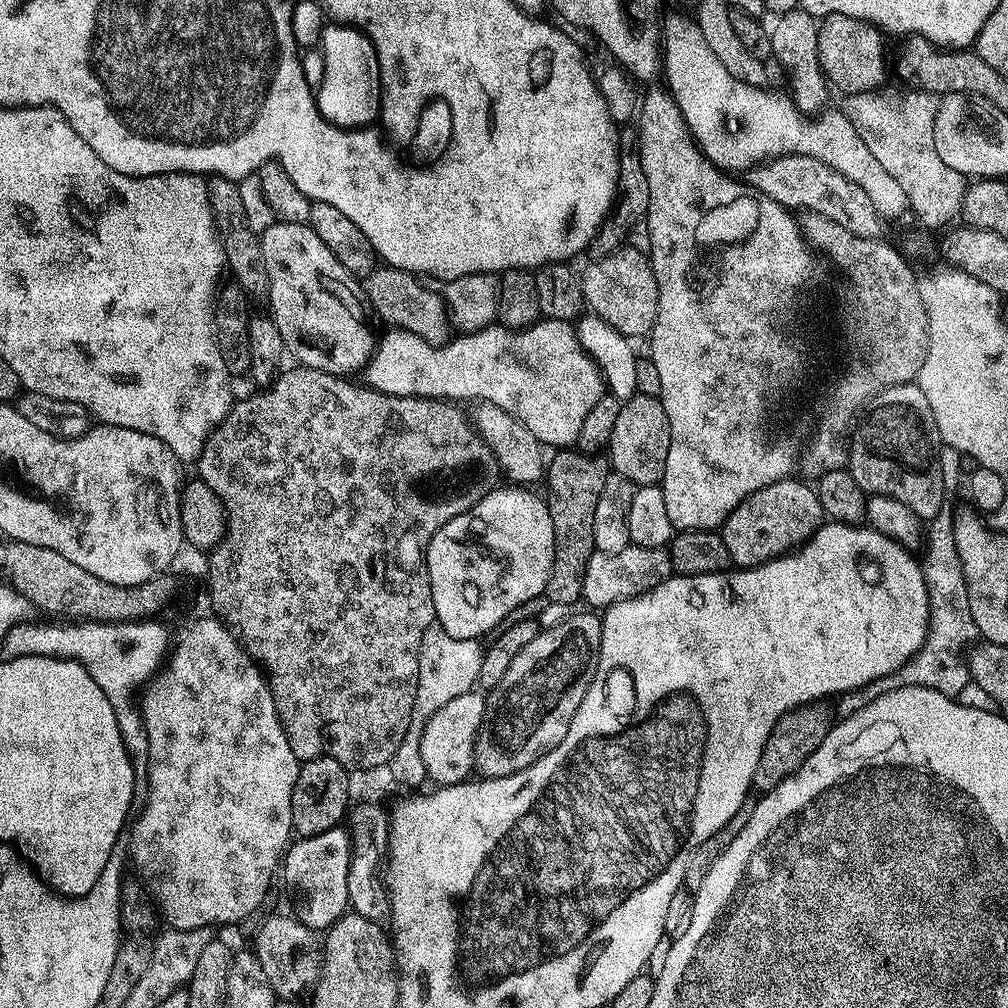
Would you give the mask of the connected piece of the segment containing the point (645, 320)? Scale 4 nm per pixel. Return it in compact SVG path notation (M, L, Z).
M625 246L616 252L611 252L610 255L602 258L599 262L592 262L589 265L589 268L582 272L580 281L584 291L585 305L624 337L647 337L652 331L658 314L658 282L654 278L651 259L645 253L643 256L638 249Z

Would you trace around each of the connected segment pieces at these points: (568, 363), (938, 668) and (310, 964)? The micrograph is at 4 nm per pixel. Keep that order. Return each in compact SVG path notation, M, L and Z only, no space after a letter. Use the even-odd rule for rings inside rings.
M541 318L530 327L519 330L503 326L489 326L480 332L457 335L455 338L449 339L446 344L431 344L422 338L418 338L418 334L388 330L385 336L381 335L379 337L376 351L372 353L372 359L368 361L366 375L368 375L368 380L366 379L367 387L377 388L379 392L385 392L391 396L426 396L434 400L470 398L469 400L502 406L502 410L506 410L511 416L518 418L518 422L522 422L522 426L526 426L526 430L530 430L530 434L534 434L534 438L538 438L541 445L547 446L549 449L552 447L552 450L568 450L575 445L578 430L582 430L582 418L586 418L586 414L590 414L590 410L594 407L594 402L598 402L606 394L605 380L601 376L601 370L583 346L580 345L577 329L569 321L549 320L547 318Z
M946 506L926 528L928 550L924 556L922 555L922 567L928 595L928 636L916 653L908 659L908 663L902 665L896 672L871 680L852 692L843 693L834 704L837 717L852 716L858 710L870 706L870 702L874 702L882 694L895 688L922 686L941 692L944 696L956 698L964 687L969 687L970 669L965 657L963 655L960 657L960 651L966 644L971 645L977 639L978 633L974 626L974 618L970 618L970 598L966 594L966 578L962 574L958 546L954 546L953 515L953 509Z
M291 915L288 916L270 917L257 930L254 945L258 962L262 962L262 970L266 970L266 978L270 978L270 986L280 998L294 996L304 987L307 989L315 985L322 959L322 944L317 933Z

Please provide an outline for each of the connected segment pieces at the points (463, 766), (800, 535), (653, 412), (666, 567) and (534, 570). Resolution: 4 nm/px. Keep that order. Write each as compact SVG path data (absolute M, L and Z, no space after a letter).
M480 690L458 694L458 698L450 698L450 702L446 702L446 706L442 706L419 729L422 763L425 764L428 780L434 782L433 785L462 784L473 775L472 751L484 717L485 699L485 693Z
M792 479L779 480L750 494L726 518L722 535L737 569L756 568L779 556L787 556L804 545L825 523L824 507L815 487L803 479Z
M635 394L623 401L618 410L618 419L614 421L614 434L610 434L610 442L606 449L611 471L622 474L631 484L637 486L659 485L664 479L666 454L670 454L670 422L666 418L666 410L660 405L659 399L655 396Z
M629 544L626 550L618 550L618 554L602 554L595 551L586 566L584 575L583 603L589 609L603 610L611 604L623 601L625 596L640 597L643 592L649 592L654 586L666 582L673 575L672 555L667 547L647 548L637 544Z
M497 486L493 488L492 492L486 494L486 498L478 501L473 508L466 510L462 514L458 514L458 518L446 522L446 526L440 528L438 534L434 534L434 538L428 544L428 577L430 578L430 590L434 598L434 610L436 611L435 623L439 624L441 628L444 628L446 634L454 634L454 638L480 640L484 638L484 635L487 637L489 633L499 629L513 615L511 612L515 608L520 608L523 604L530 603L535 596L538 596L538 598L543 597L544 587L550 578L550 570L554 562L554 522L550 522L550 510L548 509L545 497L543 495L535 496L532 490L524 486L504 487Z

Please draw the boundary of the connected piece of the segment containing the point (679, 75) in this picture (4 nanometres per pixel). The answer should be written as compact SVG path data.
M672 12L663 17L662 20L662 76L666 81L666 87L672 93L672 97L678 102L678 110L682 110L682 118L686 118L686 126L690 126L692 136L696 143L700 145L704 151L704 157L710 160L713 165L721 171L738 174L746 172L757 167L770 159L776 159L784 156L800 156L818 158L818 162L826 162L826 166L831 168L837 167L838 161L836 156L862 156L862 158L870 157L870 146L866 146L866 142L862 142L862 134L858 134L858 130L854 130L854 126L850 122L850 118L844 116L843 111L836 112L821 111L815 118L803 114L796 108L796 104L791 95L787 91L771 92L771 87L761 86L759 84L747 84L738 78L734 78L734 74L730 74L730 70L726 70L726 66L722 66L722 62L718 62L718 57L710 51L710 46L706 46L706 38L702 38L702 30L698 30L695 19L691 15L683 16L680 12Z

